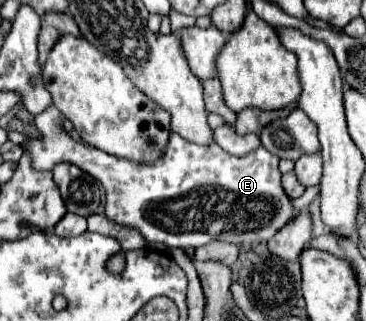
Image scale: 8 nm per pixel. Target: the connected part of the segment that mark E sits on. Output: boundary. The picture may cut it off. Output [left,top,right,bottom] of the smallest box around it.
[23,107,295,247]

